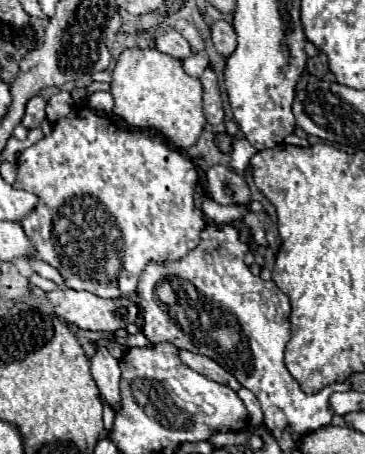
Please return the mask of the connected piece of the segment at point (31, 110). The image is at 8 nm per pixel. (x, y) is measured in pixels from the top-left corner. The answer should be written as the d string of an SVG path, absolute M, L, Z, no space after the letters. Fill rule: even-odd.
M34 96L34 98L28 102L28 106L26 106L26 114L24 114L24 118L22 118L22 126L28 128L28 130L38 128L38 126L42 124L42 120L46 118L44 108L46 108L46 100L40 98L40 96Z

